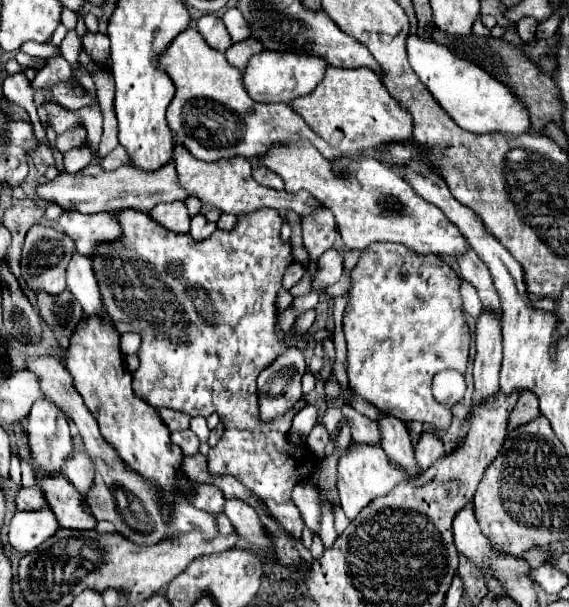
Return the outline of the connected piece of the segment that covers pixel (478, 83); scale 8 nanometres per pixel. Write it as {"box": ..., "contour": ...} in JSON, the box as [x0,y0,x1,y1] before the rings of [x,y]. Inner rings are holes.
{"box":[408,35,530,137],"contour":[[[416,35],[408,37],[408,59],[420,81],[428,87],[438,105],[454,119],[458,127],[470,133],[500,131],[508,137],[522,135],[530,129],[528,113],[524,105],[510,93],[508,87],[498,83],[478,65],[456,57],[444,45],[436,41],[424,41]]]}

